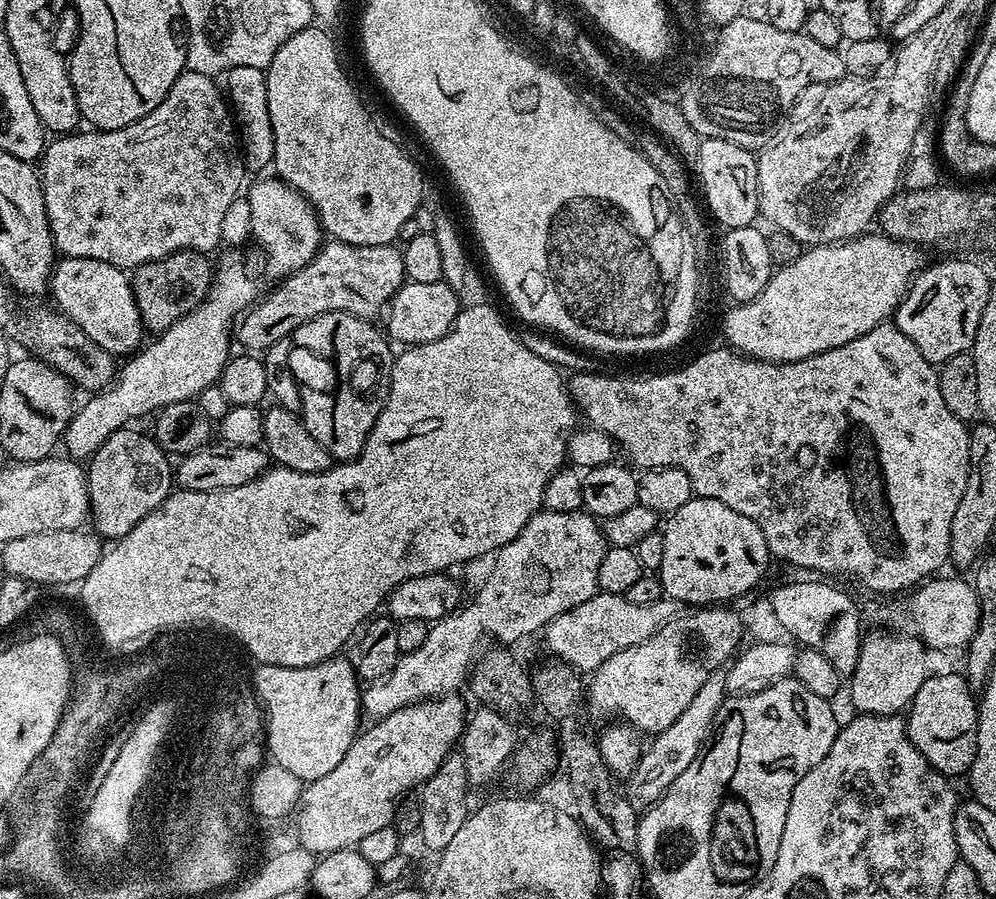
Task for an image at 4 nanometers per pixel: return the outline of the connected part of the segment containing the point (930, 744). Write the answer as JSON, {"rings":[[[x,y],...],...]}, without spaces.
{"rings":[[[956,672],[925,676],[922,686],[918,686],[918,694],[914,694],[912,703],[906,709],[910,742],[918,746],[922,758],[926,758],[926,762],[930,762],[934,770],[949,778],[957,778],[963,772],[965,775],[971,769],[976,757],[980,717],[973,685],[968,683],[967,676]]]}

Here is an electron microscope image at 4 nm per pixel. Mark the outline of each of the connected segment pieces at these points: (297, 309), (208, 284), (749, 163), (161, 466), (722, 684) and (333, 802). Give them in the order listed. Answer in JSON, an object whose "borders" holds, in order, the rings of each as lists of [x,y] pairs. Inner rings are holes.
{"borders":[[[[329,239],[305,268],[283,277],[265,300],[257,299],[239,317],[238,344],[249,353],[263,354],[280,339],[291,337],[302,322],[310,322],[327,312],[376,318],[405,283],[404,258],[399,247],[388,242],[382,246],[354,246]]],[[[175,252],[149,264],[139,264],[131,273],[132,293],[140,322],[149,333],[165,332],[174,322],[194,310],[206,298],[214,283],[214,264],[203,252]]],[[[700,140],[700,149],[694,168],[700,171],[700,184],[704,187],[704,200],[712,216],[725,229],[747,228],[757,219],[760,211],[758,194],[757,157],[749,149],[725,140]]],[[[125,426],[120,428],[87,461],[86,471],[88,474],[88,498],[90,501],[90,524],[96,536],[108,542],[121,540],[146,514],[150,514],[154,509],[160,507],[160,503],[174,491],[174,468],[170,461],[169,453],[163,452],[151,435],[143,436],[140,432],[135,432],[135,427]]],[[[723,671],[710,674],[710,678],[706,678],[704,685],[699,688],[698,694],[694,694],[690,706],[686,706],[682,714],[678,714],[677,721],[651,737],[652,745],[649,748],[647,745],[641,751],[634,774],[626,777],[626,798],[630,806],[634,806],[636,813],[643,814],[655,806],[664,797],[666,790],[670,790],[674,778],[678,778],[678,774],[682,774],[682,770],[686,770],[686,766],[690,766],[690,762],[694,762],[694,758],[699,756],[701,748],[714,731],[716,715],[725,702],[727,689]]],[[[449,694],[446,696],[437,696],[435,700],[423,700],[421,704],[411,704],[402,710],[394,710],[389,716],[379,717],[375,722],[363,729],[357,735],[356,740],[350,746],[350,750],[346,750],[346,758],[342,758],[342,762],[338,762],[338,766],[334,766],[334,770],[330,770],[330,774],[322,774],[322,778],[311,781],[303,789],[302,803],[299,805],[298,811],[295,813],[294,821],[296,820],[296,828],[300,831],[299,843],[304,849],[313,854],[323,854],[325,852],[337,852],[343,848],[351,848],[353,846],[363,845],[371,838],[375,832],[380,832],[384,827],[391,825],[396,819],[396,805],[401,800],[405,799],[406,794],[413,788],[419,789],[427,780],[432,777],[437,770],[442,766],[442,762],[452,751],[459,745],[460,737],[464,735],[464,725],[466,723],[466,711],[464,712],[464,704],[459,700],[459,695]]]]}

